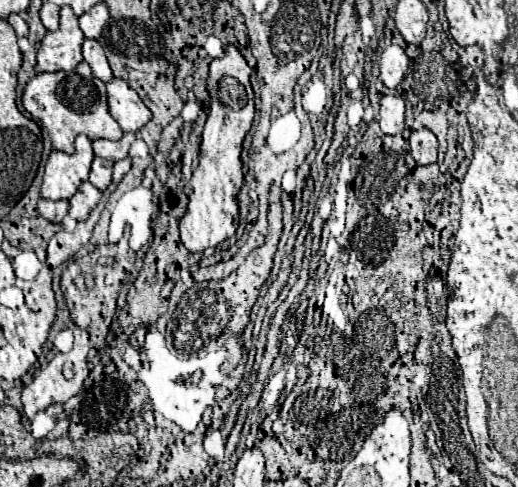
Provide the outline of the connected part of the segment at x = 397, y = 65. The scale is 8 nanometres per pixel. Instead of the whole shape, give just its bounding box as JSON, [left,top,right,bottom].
[378,45,410,89]

